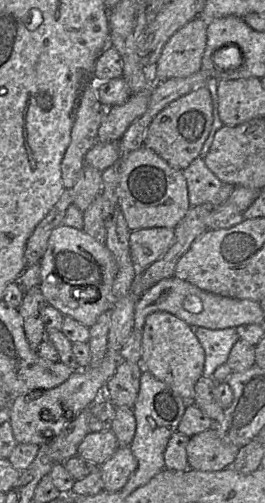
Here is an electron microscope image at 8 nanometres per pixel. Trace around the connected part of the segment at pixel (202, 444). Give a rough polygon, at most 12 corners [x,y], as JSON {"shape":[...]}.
{"shape":[[212,427],[190,437],[188,466],[232,467],[239,449]]}

